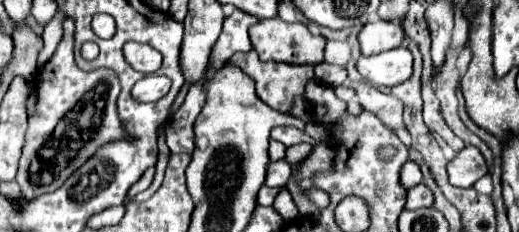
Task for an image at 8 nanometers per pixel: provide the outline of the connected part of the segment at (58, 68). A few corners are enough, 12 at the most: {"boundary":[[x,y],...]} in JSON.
{"boundary":[[75,20],[37,74],[17,182],[53,192],[127,138],[119,80],[75,64]]}

